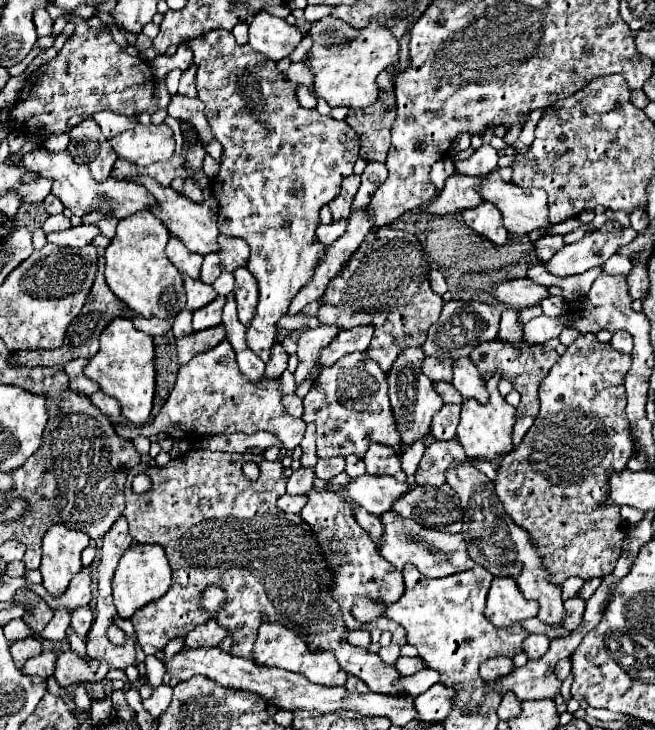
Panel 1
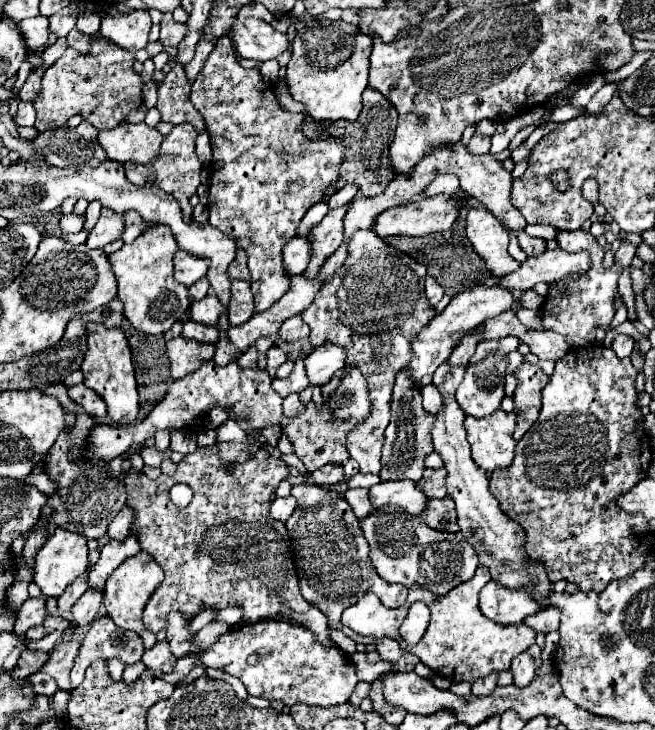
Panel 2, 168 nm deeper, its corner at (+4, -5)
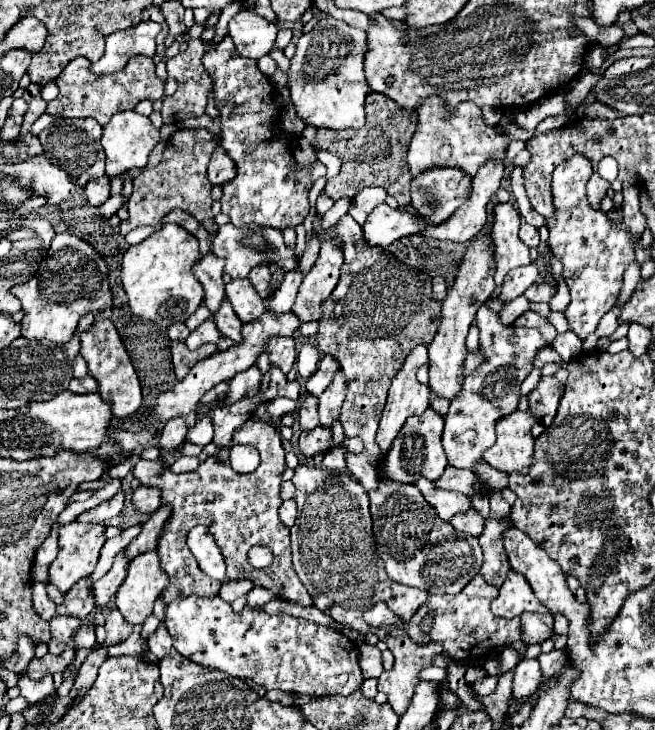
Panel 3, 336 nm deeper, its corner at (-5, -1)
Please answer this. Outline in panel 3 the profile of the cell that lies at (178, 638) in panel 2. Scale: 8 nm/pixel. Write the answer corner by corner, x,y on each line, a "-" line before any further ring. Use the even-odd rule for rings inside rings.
186,596
172,600
166,606
164,626
168,628
174,648
186,656
188,660
226,672
234,678
246,678
254,684
264,686
266,690
284,690
290,694
314,694
314,696
348,696
354,690
360,690
364,676
358,666
358,652
354,644
342,636
338,630
314,624
304,618
294,618
290,614
266,614
262,608
250,608
244,606
242,612
234,612
228,602
224,602
220,596
204,598
204,596

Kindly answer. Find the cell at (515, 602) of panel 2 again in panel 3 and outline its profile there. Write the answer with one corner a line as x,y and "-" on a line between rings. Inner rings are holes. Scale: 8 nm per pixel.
510,570
508,578
504,580
498,598
492,602
492,612
502,618
514,618
522,612
540,612
546,614
548,608
530,592
530,584
526,584
524,576

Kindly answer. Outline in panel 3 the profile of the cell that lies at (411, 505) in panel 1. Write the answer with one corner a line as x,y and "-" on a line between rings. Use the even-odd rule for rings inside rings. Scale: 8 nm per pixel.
470,508
470,512
466,512
466,516
454,516
452,526
470,536
480,536
484,530
484,518
474,508

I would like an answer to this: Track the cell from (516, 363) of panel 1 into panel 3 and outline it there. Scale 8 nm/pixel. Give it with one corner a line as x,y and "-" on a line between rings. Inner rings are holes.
544,376
538,388
530,394
530,412
540,420
540,424
532,428
532,434
536,438
552,424
562,394
564,386
554,376

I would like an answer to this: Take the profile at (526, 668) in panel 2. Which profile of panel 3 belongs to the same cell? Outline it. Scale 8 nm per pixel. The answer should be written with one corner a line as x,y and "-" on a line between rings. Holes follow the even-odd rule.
524,658
516,668
514,668
514,682
512,682
512,698
514,700
522,700
532,696
540,682
544,680
542,672
540,672
540,664
538,660
528,660

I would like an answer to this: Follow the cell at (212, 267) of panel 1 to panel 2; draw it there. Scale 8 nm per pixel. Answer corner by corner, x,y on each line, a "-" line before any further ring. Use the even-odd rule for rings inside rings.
203,276
201,280
197,280
191,288
189,288
189,298
191,300
199,300
199,298
203,298
203,296
207,296
207,290
209,290
209,280
207,280
207,276

